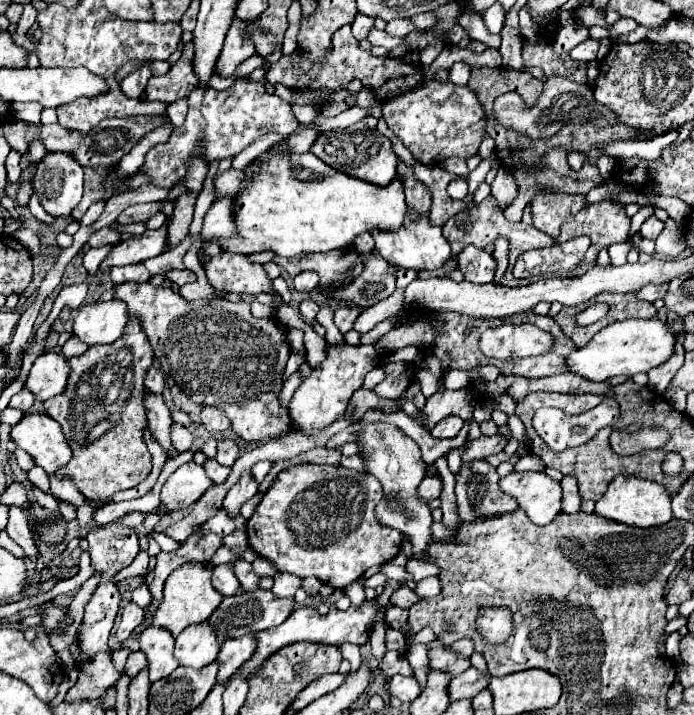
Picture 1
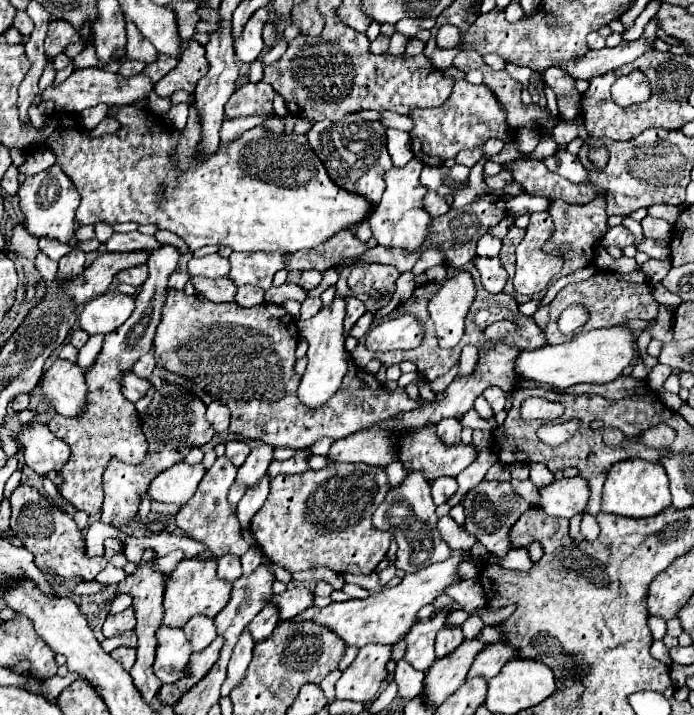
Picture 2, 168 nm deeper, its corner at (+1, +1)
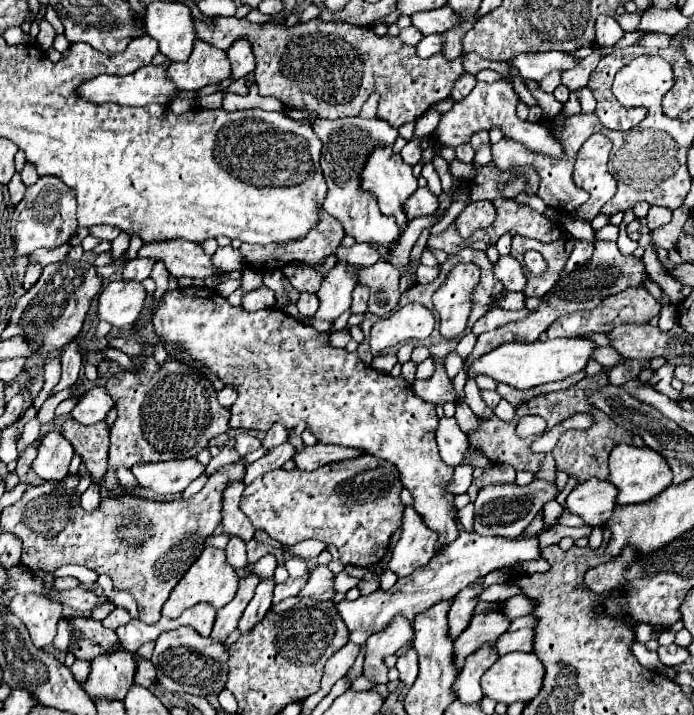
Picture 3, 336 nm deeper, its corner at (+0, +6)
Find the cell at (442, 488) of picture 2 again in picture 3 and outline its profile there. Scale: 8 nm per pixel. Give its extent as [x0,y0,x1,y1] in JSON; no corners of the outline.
[447,465,473,495]

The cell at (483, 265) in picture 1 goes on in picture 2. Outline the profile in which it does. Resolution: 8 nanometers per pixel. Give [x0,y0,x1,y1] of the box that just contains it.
[472,256,506,294]

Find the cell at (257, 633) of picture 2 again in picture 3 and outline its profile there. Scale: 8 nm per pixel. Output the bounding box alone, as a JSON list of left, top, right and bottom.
[273,573,309,603]

